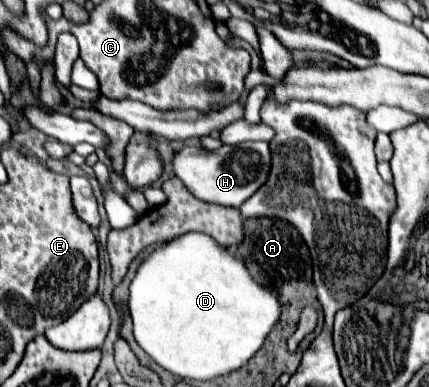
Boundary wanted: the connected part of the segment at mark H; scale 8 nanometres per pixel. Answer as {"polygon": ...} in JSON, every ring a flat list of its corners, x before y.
{"polygon":[[243,141,239,145,223,145,217,151,205,151,199,147,183,147,173,159,175,175,185,181,195,197,207,203,241,207,263,185,271,171,271,151,265,141]]}

